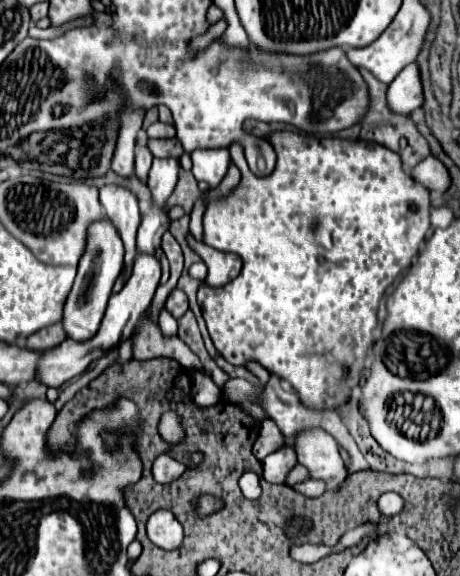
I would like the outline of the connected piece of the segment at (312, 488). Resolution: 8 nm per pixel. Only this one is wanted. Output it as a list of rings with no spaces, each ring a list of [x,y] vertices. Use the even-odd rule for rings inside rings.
[[[306,481],[304,485],[294,485],[294,489],[306,497],[320,497],[324,489],[324,481]]]

